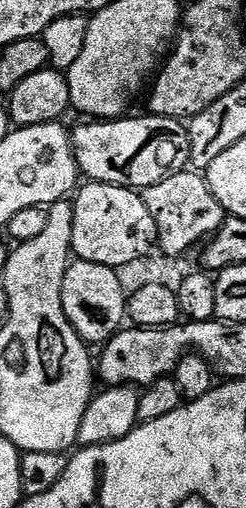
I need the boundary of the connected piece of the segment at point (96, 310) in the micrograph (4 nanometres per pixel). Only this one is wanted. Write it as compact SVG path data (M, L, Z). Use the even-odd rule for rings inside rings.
M73 261L69 265L66 276L62 280L62 308L66 312L66 320L72 322L74 332L78 332L78 336L89 344L107 343L108 339L121 329L126 322L126 289L120 283L120 278L115 269L111 266L103 266L102 264L94 264L93 262Z

